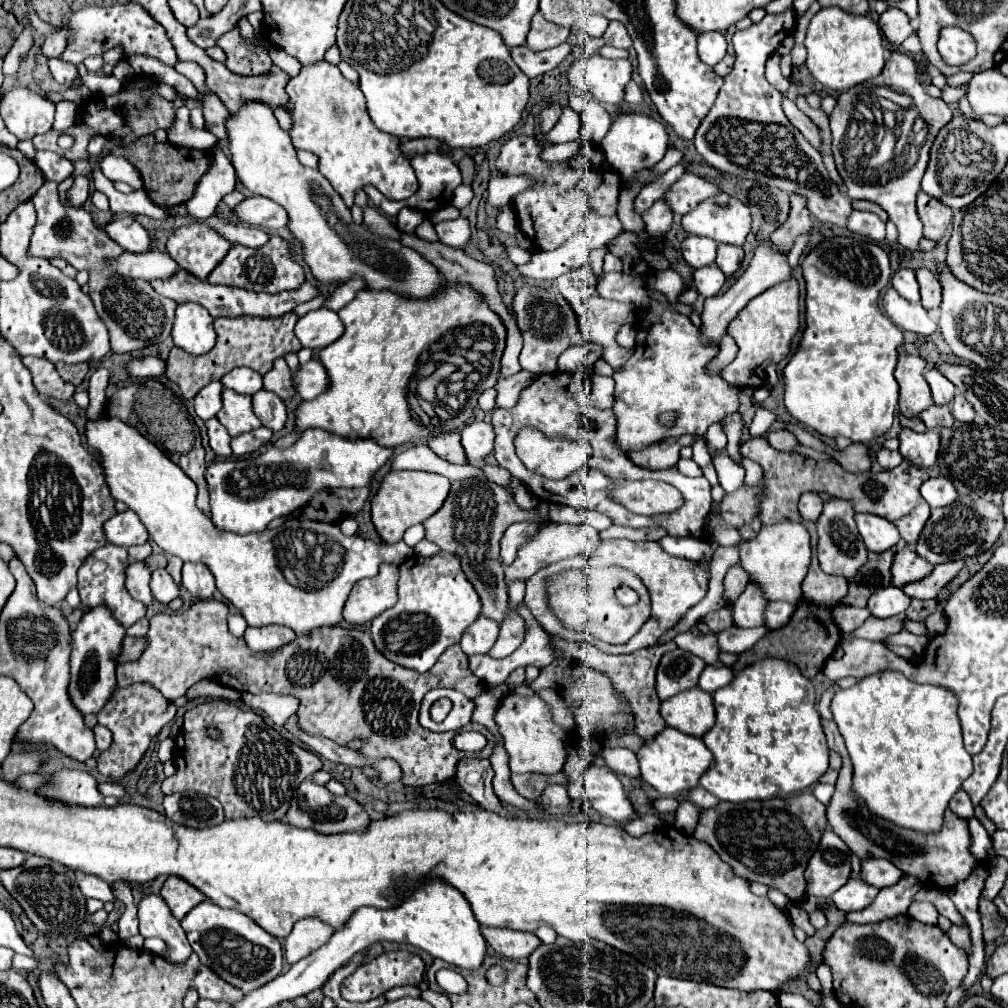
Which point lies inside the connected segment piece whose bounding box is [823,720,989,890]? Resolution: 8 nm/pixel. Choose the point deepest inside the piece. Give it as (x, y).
(942, 860)

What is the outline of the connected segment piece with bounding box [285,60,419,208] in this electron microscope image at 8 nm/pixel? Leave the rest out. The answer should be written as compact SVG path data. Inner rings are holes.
M319 60L311 66L301 66L301 72L289 80L285 88L289 96L289 114L293 120L291 140L295 148L315 152L319 160L319 170L331 186L343 196L347 208L353 206L355 192L363 186L375 186L389 200L405 200L413 196L419 188L417 176L409 164L409 158L399 150L399 138L381 132L369 118L365 96L359 90L359 84L347 80L341 70L325 60ZM349 100L349 110L337 110L337 104ZM343 142L351 142L351 154L347 156L349 164L343 168Z

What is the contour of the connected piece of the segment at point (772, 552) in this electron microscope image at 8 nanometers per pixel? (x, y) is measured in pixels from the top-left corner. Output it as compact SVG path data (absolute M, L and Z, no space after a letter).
M781 522L773 526L763 526L761 532L751 540L741 540L739 532L726 525L719 526L713 536L721 546L735 546L739 550L739 566L749 574L749 582L759 586L767 600L785 600L797 604L803 596L801 582L811 564L811 544L809 532L803 524Z

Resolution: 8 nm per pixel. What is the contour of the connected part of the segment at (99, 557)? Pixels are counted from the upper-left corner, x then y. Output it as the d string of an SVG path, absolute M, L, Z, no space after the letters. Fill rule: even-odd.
M107 544L103 548L99 548L97 552L93 552L85 564L79 568L79 596L81 596L81 604L85 608L97 608L97 606L105 606L111 610L111 614L115 616L115 620L129 628L131 624L135 624L137 620L141 620L147 612L147 608L143 604L139 604L137 600L133 600L125 588L125 572L123 568L129 566L129 554L125 552L125 548L117 548L113 544ZM115 550L123 550L123 552L115 552Z

